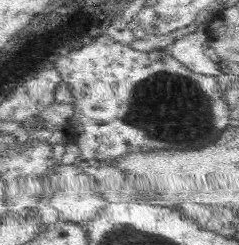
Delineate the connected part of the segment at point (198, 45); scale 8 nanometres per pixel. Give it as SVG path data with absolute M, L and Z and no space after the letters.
M204 24L193 34L187 34L173 41L172 45L165 47L163 51L186 66L191 72L203 76L218 77L222 71L217 62L212 61L204 50L206 49L207 35Z

